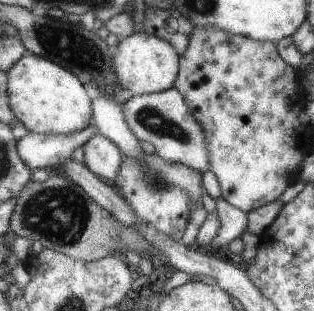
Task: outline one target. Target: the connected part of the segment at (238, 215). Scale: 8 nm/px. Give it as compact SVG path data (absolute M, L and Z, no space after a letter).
M218 198L217 210L221 218L221 226L213 238L213 248L217 248L218 253L213 254L226 257L227 244L230 244L235 238L240 238L247 230L247 213L242 212L237 207L233 207L225 198Z

